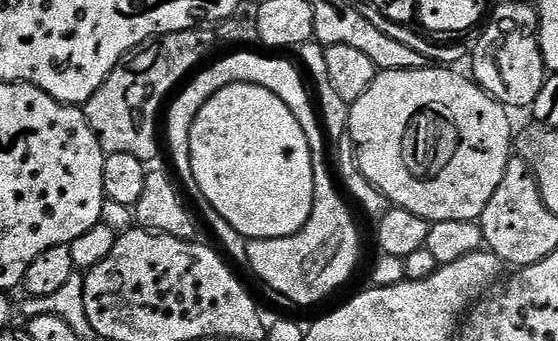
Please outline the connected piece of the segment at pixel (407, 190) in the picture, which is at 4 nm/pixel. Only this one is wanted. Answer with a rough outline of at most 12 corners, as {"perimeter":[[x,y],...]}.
{"perimeter":[[455,69],[385,70],[351,103],[366,180],[477,221],[509,111]]}

